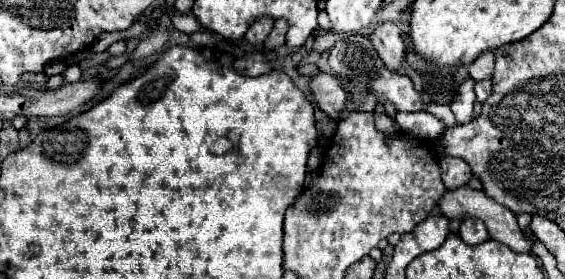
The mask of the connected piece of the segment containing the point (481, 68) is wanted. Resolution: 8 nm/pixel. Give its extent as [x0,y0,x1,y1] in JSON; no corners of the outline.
[469,49,495,81]

